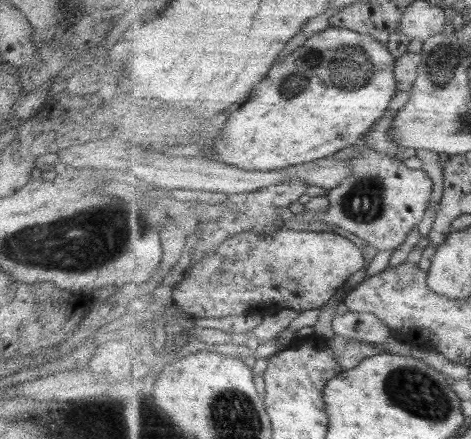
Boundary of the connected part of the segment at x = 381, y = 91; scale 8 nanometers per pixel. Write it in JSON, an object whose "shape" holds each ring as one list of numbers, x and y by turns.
{"shape":[[335,27,315,34,274,64,265,81,253,91,251,99,231,115,221,135,225,141,215,144,217,156,209,159,218,159,247,171,273,172,327,158,357,144,377,119,383,117,398,90,396,60,387,45,368,34]]}

